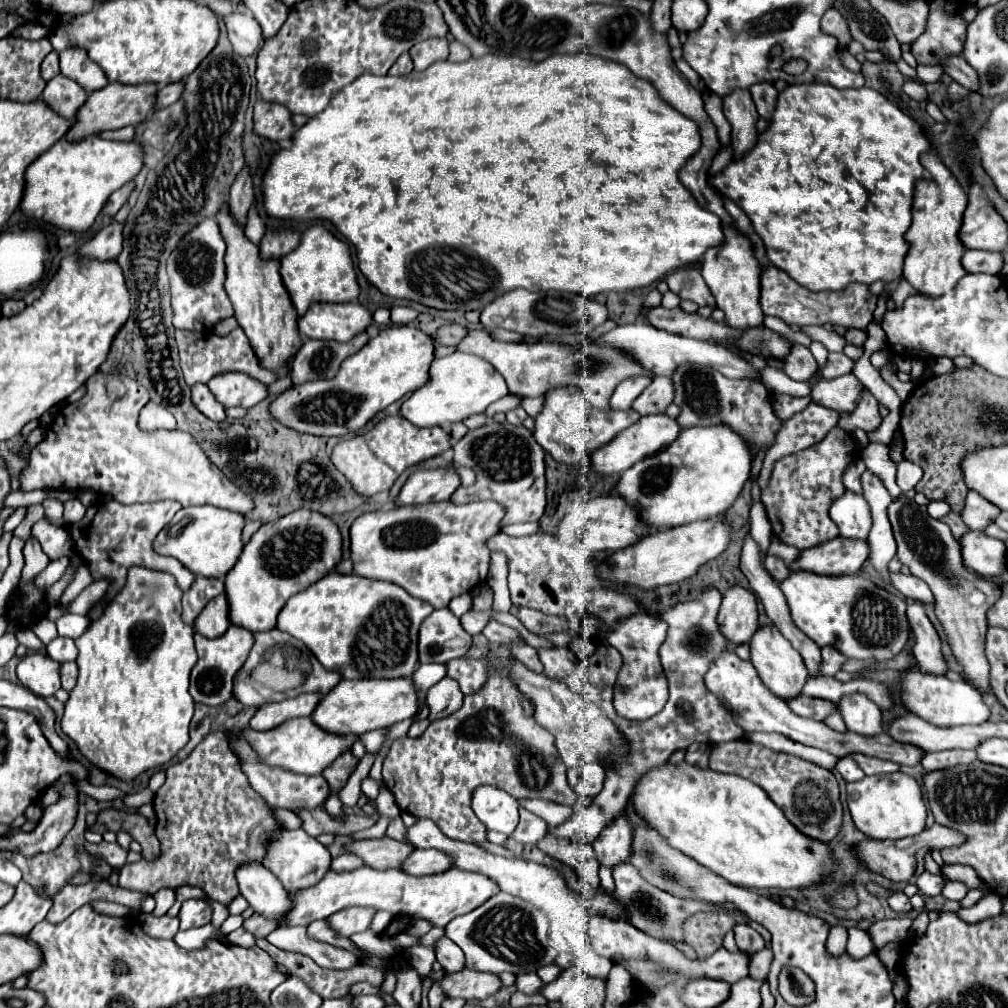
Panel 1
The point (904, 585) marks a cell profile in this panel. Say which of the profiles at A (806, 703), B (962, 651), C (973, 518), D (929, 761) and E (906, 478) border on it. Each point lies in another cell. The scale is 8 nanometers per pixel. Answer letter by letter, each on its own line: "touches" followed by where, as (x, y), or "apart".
A: apart
B: touches (926, 585)
C: apart
D: apart
E: apart

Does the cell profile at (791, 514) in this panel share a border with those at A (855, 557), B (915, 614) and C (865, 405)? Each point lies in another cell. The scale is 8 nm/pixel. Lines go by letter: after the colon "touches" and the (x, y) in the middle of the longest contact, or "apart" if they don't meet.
A: touches (819, 543)
B: apart
C: touches (844, 429)

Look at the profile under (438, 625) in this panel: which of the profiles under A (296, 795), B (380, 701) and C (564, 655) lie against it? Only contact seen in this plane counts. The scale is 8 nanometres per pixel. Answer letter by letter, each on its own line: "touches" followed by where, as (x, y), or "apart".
A: apart
B: apart
C: apart

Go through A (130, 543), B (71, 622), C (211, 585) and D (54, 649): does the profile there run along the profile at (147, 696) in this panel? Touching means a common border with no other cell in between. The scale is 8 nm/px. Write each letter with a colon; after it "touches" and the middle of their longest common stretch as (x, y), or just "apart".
A: touches (151, 568)
B: touches (84, 632)
C: touches (181, 611)
D: touches (76, 649)

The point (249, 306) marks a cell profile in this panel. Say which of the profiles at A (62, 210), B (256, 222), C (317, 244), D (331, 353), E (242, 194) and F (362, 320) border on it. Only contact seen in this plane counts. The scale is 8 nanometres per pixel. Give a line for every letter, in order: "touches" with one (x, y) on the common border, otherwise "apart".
A: apart
B: touches (249, 237)
C: touches (286, 289)
D: touches (293, 355)
E: touches (232, 216)
F: touches (298, 330)

